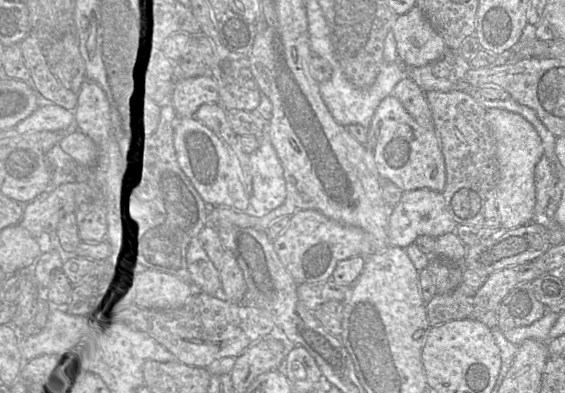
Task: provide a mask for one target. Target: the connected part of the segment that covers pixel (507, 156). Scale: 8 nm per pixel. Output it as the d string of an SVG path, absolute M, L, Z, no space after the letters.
M500 108L486 109L485 117L493 130L499 178L496 185L496 207L501 226L513 229L532 221L543 223L546 216L535 218L536 189L534 170L544 155L542 141L534 126L523 116Z

